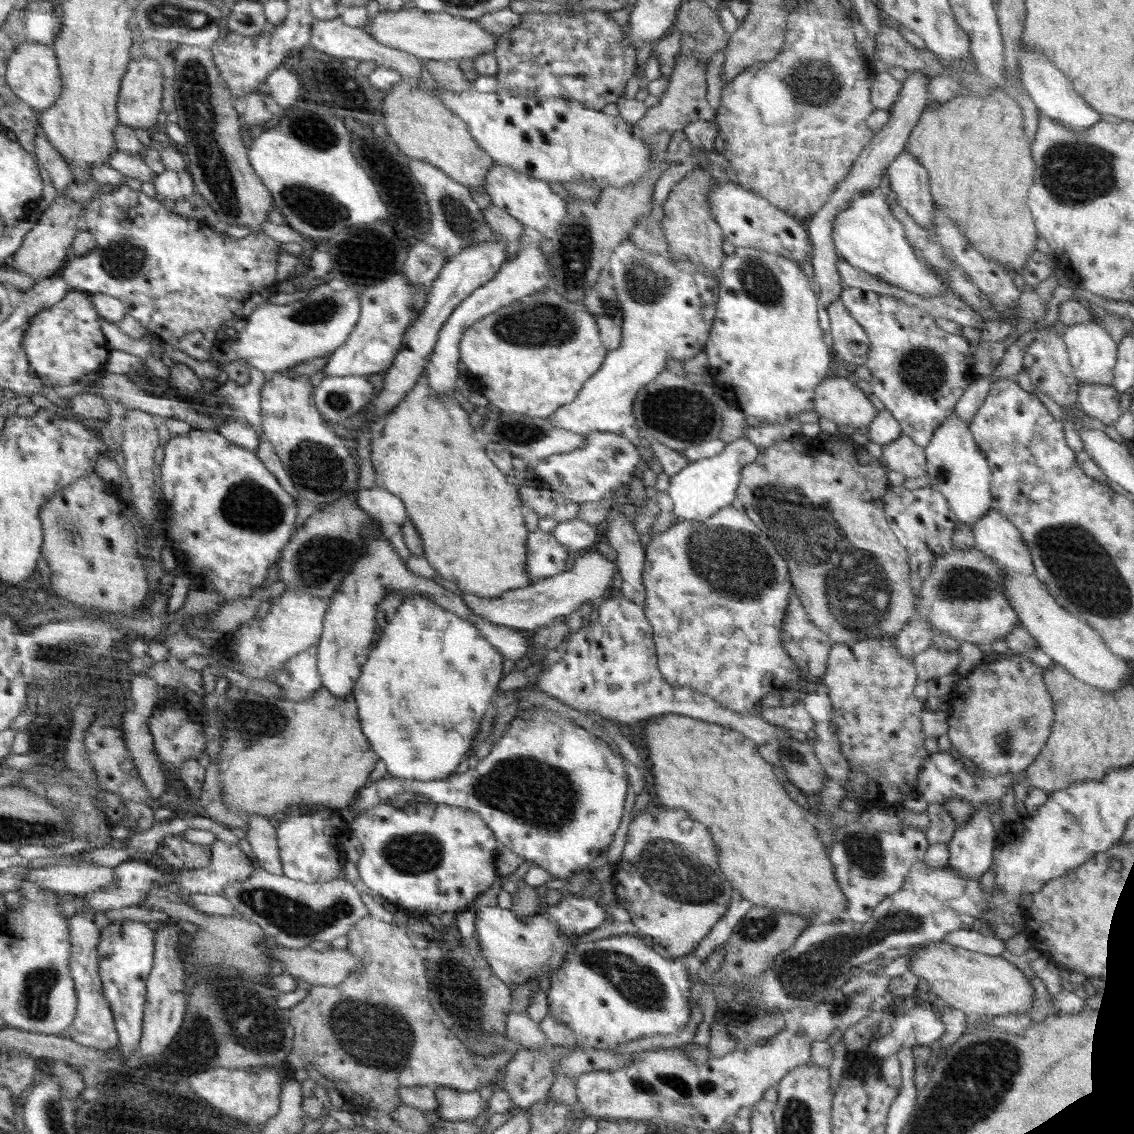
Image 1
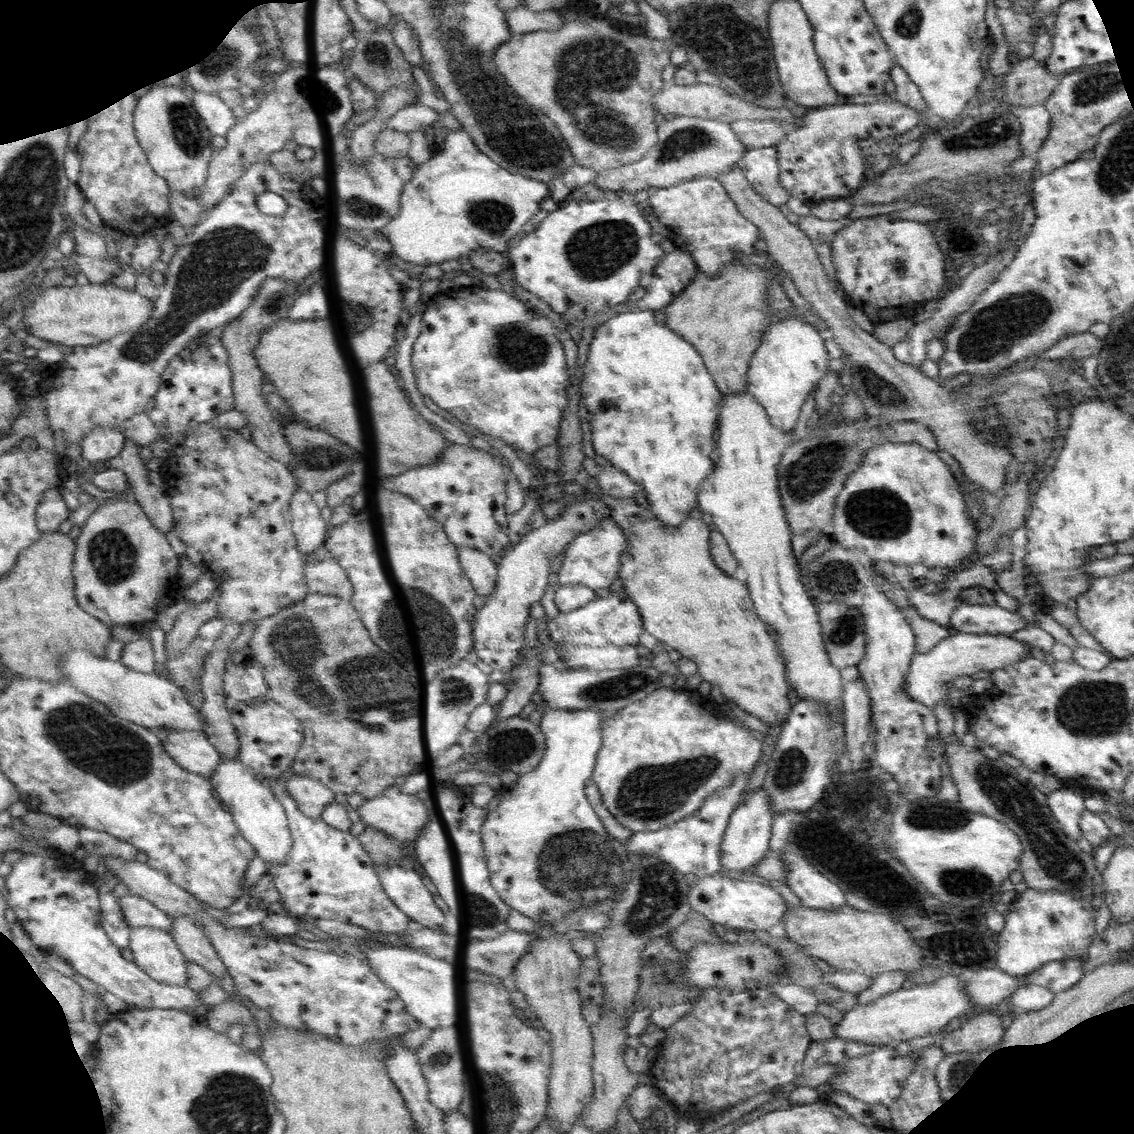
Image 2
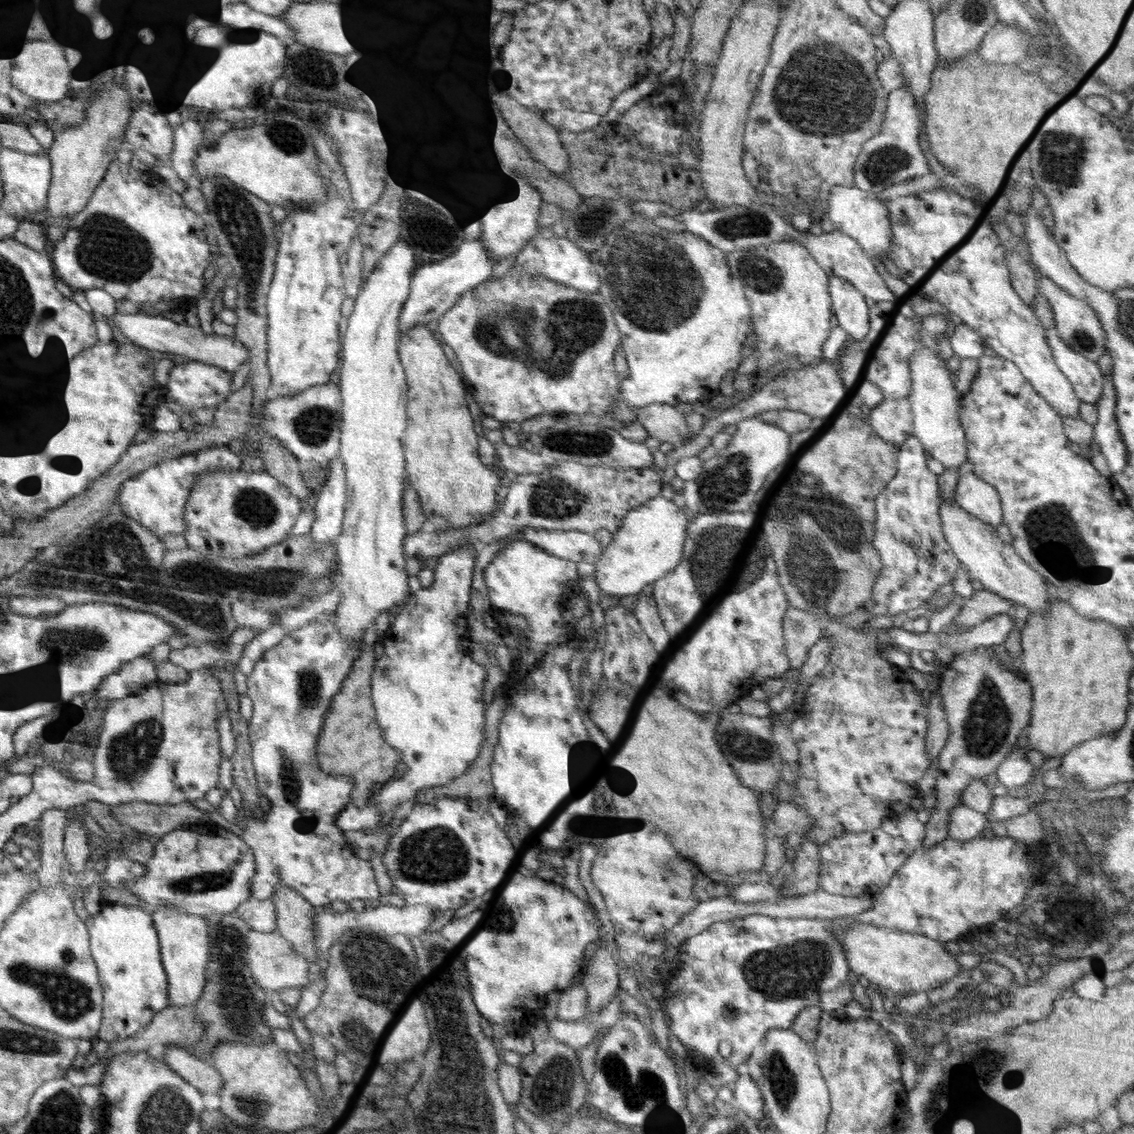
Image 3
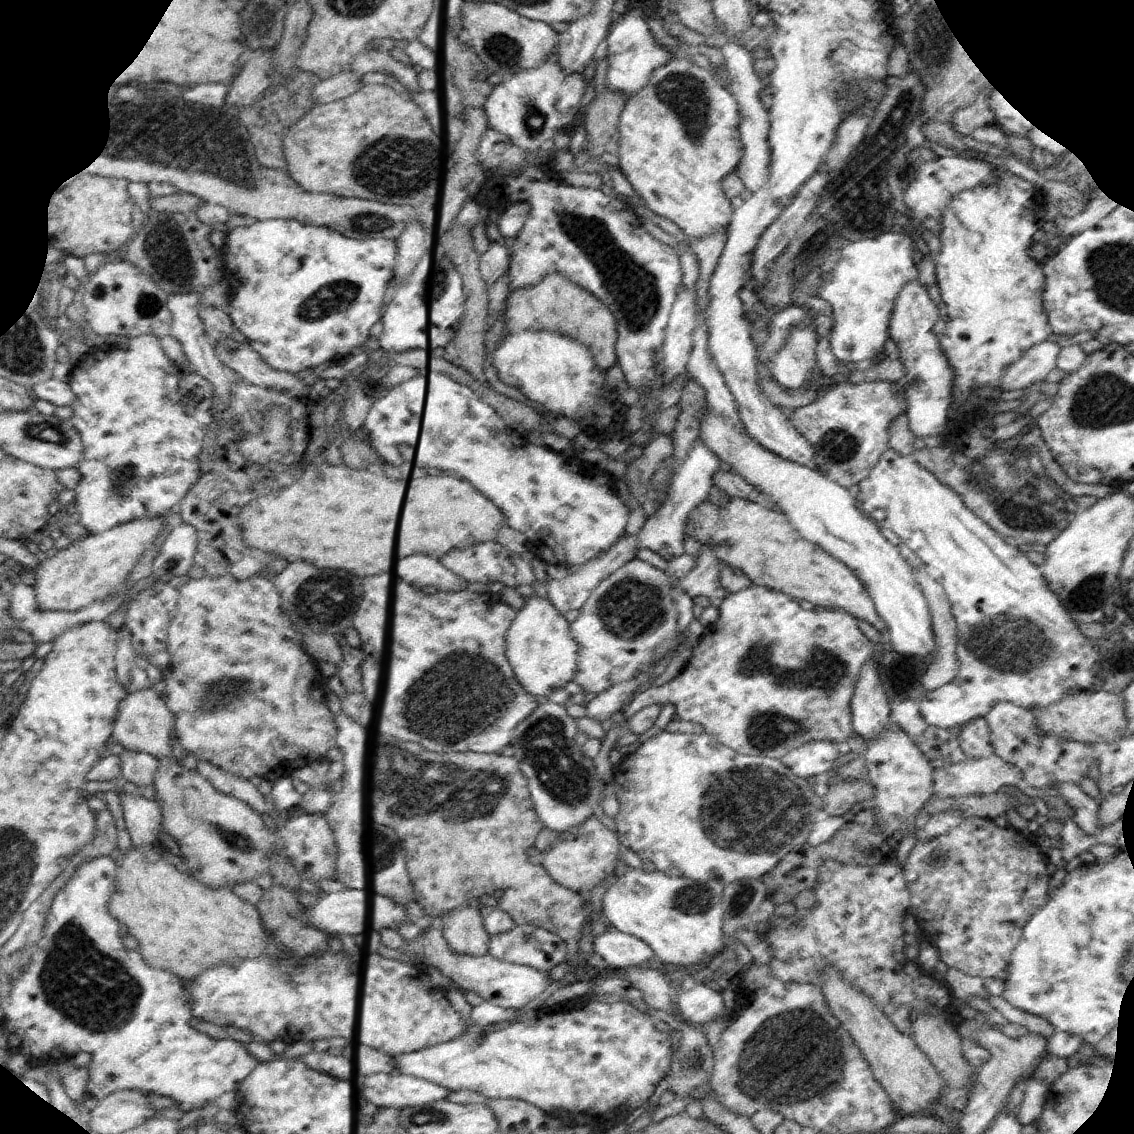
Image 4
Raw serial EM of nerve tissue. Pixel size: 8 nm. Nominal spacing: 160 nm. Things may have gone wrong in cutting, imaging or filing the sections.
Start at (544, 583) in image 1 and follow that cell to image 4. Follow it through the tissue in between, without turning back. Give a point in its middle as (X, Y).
(542, 655)

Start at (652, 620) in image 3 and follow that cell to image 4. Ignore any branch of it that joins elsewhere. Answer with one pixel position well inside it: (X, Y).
(421, 571)

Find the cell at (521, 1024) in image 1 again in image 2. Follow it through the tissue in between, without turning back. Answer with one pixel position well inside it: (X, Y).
(416, 118)

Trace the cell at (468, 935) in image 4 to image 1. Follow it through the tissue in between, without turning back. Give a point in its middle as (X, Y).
(902, 455)

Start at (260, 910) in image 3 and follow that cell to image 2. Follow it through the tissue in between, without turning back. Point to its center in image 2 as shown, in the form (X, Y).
(755, 134)

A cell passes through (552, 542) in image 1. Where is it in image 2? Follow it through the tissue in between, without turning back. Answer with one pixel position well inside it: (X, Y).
(592, 560)

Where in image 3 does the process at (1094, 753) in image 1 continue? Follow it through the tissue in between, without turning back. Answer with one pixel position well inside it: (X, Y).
(1079, 667)

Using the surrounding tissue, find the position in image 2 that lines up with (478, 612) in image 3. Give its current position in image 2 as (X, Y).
(635, 498)

